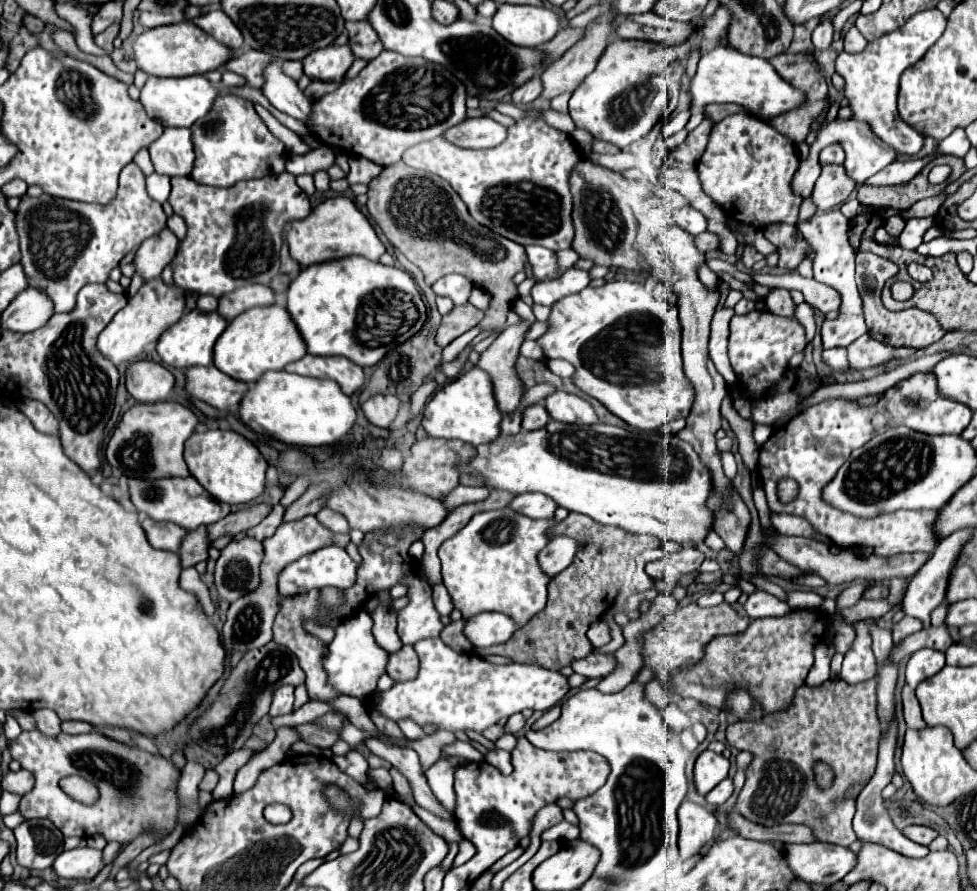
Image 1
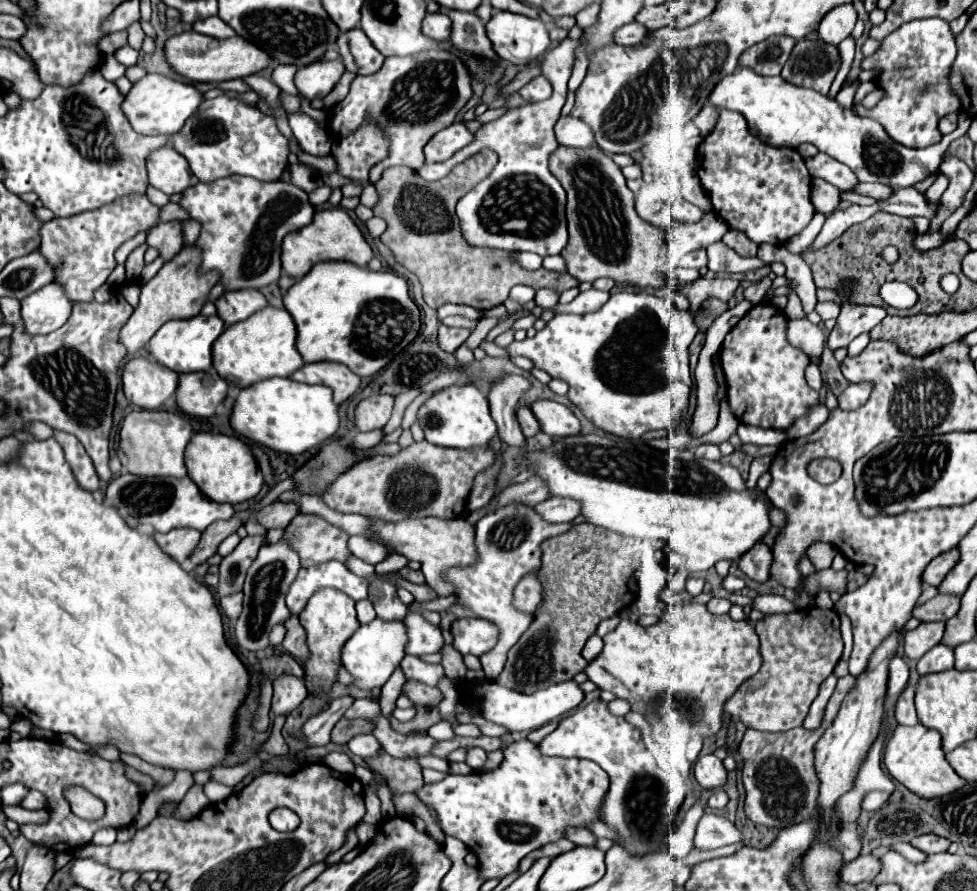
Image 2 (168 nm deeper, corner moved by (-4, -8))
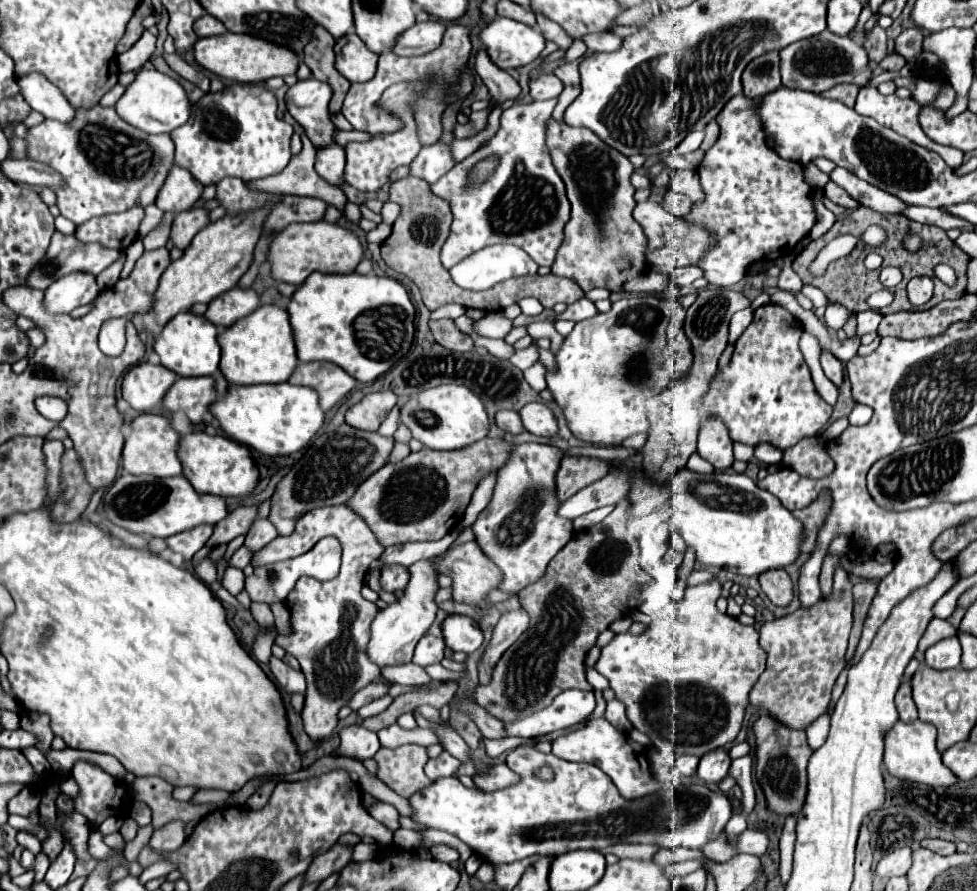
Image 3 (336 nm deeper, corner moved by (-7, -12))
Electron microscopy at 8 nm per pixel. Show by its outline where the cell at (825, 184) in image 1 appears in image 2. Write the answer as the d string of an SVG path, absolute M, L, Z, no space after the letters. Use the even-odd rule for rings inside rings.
M860 183L856 189L856 193L862 193L862 195L868 195L876 201L886 201L888 197L892 197L892 187L888 185L880 185L880 183Z

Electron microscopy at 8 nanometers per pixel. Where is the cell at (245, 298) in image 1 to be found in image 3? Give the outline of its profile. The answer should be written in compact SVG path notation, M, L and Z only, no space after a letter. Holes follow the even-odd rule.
M233 287L209 303L205 317L217 327L231 327L235 321L251 315L259 307L259 295L253 289Z

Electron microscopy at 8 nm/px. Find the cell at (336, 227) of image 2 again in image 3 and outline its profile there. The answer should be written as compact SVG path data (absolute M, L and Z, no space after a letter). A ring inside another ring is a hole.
M325 219L315 223L295 223L289 225L279 237L273 239L269 247L267 261L271 263L271 275L277 281L285 281L291 285L301 285L307 275L313 271L321 273L351 273L357 269L357 265L363 259L363 245L359 243L359 237L335 223L329 223Z

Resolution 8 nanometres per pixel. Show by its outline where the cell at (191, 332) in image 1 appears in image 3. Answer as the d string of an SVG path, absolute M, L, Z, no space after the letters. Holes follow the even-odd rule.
M191 311L175 315L159 333L155 345L155 353L161 359L161 365L171 369L181 377L201 377L213 375L219 369L219 343L217 343L217 327L201 315Z

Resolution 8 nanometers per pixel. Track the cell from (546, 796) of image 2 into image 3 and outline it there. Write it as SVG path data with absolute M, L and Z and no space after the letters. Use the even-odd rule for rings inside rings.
M519 745L517 749L509 751L509 753L507 753L507 765L509 765L509 769L511 769L513 773L519 775L519 783L509 785L509 787L499 789L499 791L491 791L491 793L489 793L489 791L483 791L483 789L475 789L475 787L469 789L469 787L465 787L465 785L454 776L441 777L441 779L437 779L437 781L433 781L429 787L421 789L419 793L415 793L415 795L409 799L411 809L413 809L411 819L413 819L415 823L427 827L427 829L441 829L441 831L447 831L447 833L459 837L463 843L469 845L469 849L471 849L475 855L479 855L483 861L487 861L487 863L491 863L491 865L507 865L507 863L525 859L525 857L535 855L535 853L547 855L547 857L557 857L557 855L563 855L563 853L569 853L569 851L575 851L575 849L601 849L601 847L615 845L615 843L661 843L663 847L669 847L669 849L675 849L675 847L679 847L679 845L689 847L689 849L701 849L707 841L715 839L717 833L719 833L721 829L725 829L727 821L731 819L731 801L727 799L727 795L713 793L707 785L687 785L685 791L679 793L679 795L675 795L675 791L665 791L665 793L661 793L661 795L655 793L655 797L645 797L645 799L639 799L639 801L625 801L625 799L619 795L619 791L617 791L617 787L613 785L613 781L609 779L609 775L605 775L599 767L593 767L593 765L589 765L589 763L571 763L571 761L563 761L563 759L555 757L553 753L547 753L547 755L545 755L545 753L539 753L533 745ZM541 767L549 767L549 769L553 771L553 779L539 779L537 771L539 771Z

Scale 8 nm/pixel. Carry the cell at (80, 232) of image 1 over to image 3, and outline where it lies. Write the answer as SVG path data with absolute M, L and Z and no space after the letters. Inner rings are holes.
M131 207L123 213L93 217L75 229L75 237L81 243L99 243L107 249L123 251L139 235L139 225L145 217L141 207Z

